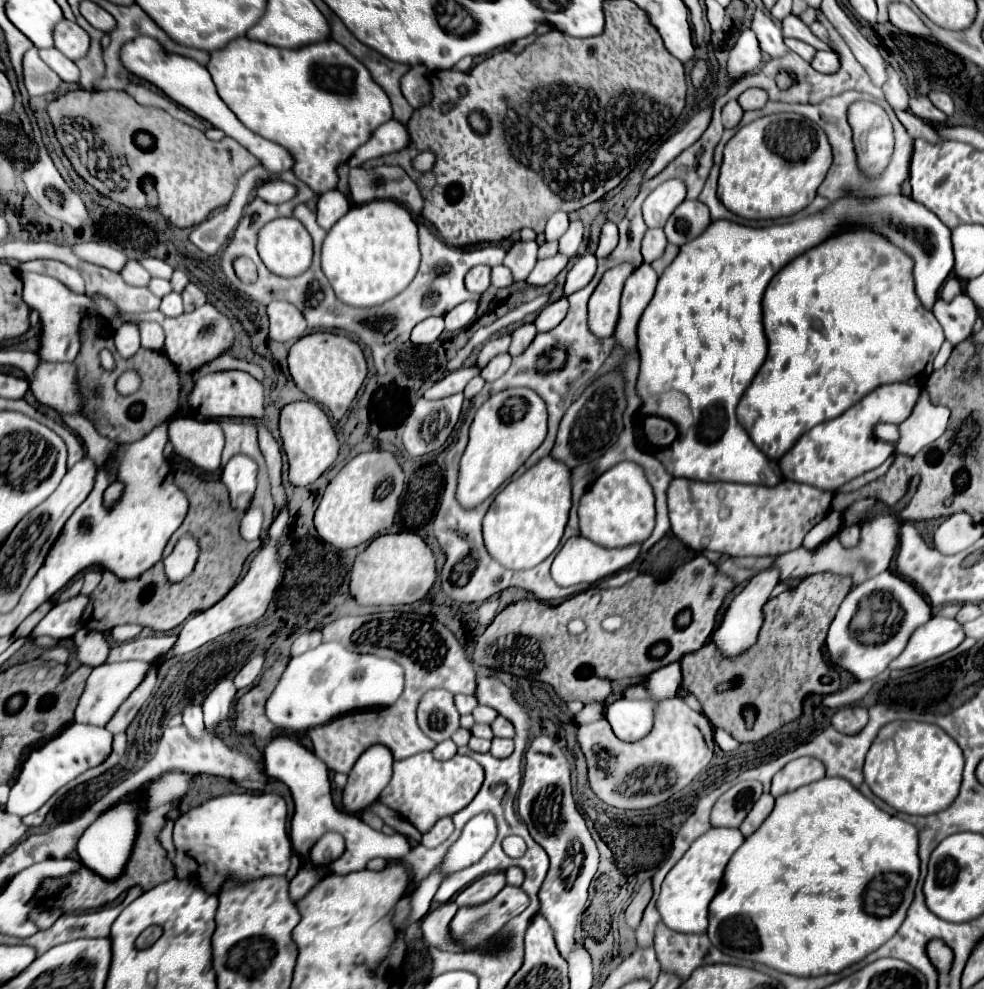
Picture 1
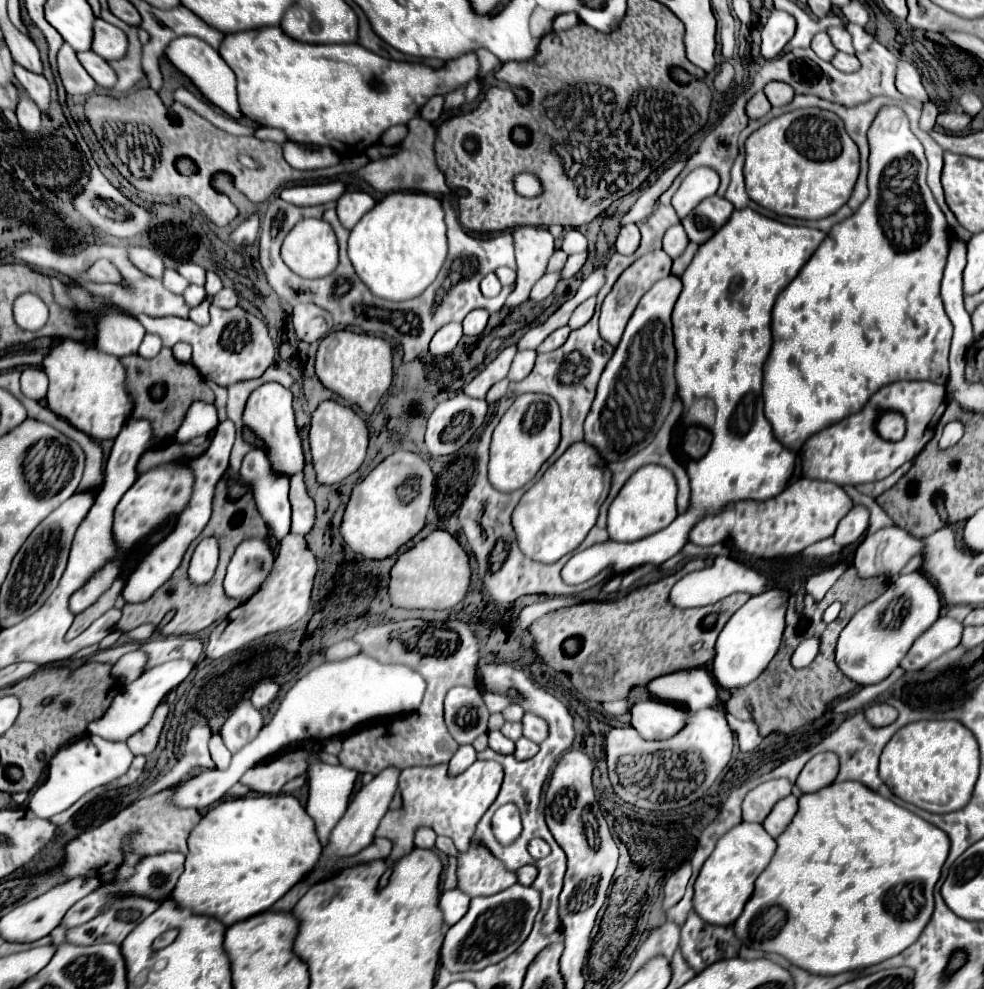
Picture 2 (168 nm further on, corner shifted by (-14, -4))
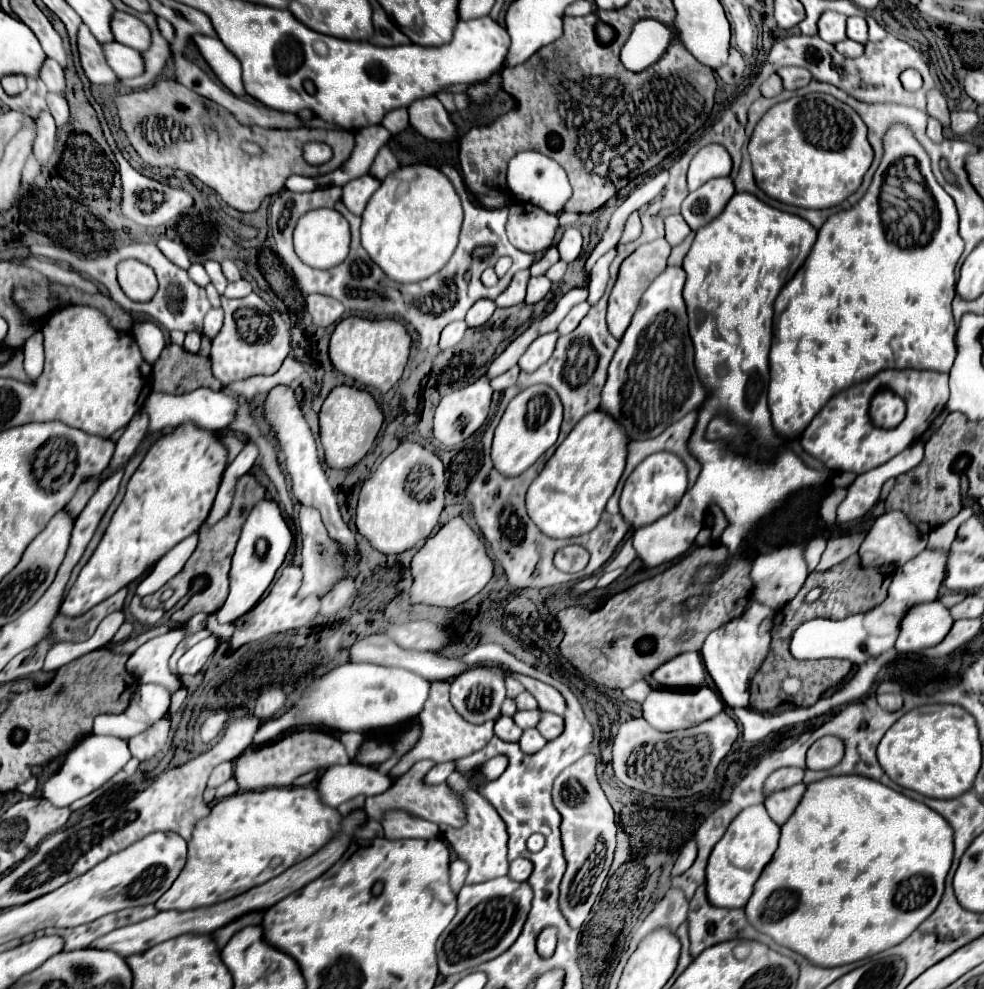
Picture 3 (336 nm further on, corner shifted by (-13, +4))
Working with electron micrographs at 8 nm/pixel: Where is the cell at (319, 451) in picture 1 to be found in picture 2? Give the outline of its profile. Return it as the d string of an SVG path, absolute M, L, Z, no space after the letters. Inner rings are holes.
M324 401L312 413L308 441L310 441L316 481L320 485L334 485L346 479L362 465L366 447L368 447L368 429L366 429L366 423L352 409L336 401Z

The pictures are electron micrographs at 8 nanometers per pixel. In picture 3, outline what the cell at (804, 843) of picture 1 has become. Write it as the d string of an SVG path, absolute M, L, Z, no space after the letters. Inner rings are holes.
M841 775L841 777L825 777L821 781L809 783L807 791L797 805L795 813L789 817L789 821L781 827L781 839L779 839L779 849L769 861L769 865L763 869L761 877L757 879L753 897L745 905L747 921L761 933L767 933L773 937L779 945L789 947L791 951L809 957L815 965L825 965L825 967L837 967L837 965L847 965L861 961L865 957L871 957L879 951L885 951L889 947L899 945L903 939L907 939L939 905L943 889L945 889L945 877L949 873L953 861L953 829L947 825L947 821L927 807L925 803L919 803L899 791L893 791L891 787L861 777L861 775Z

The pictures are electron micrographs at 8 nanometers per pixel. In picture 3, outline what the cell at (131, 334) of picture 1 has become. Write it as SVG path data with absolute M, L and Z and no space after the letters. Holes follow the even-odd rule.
M135 321L131 333L139 343L143 359L149 364L155 363L165 349L165 335L159 325L153 321Z

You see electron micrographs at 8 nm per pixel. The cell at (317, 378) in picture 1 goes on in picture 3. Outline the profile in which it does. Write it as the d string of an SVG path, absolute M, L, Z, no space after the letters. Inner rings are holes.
M347 317L343 319L329 343L329 357L337 371L355 379L365 387L375 387L381 393L387 393L403 375L403 369L409 359L411 335L403 327L403 323L395 319L363 319L363 317Z

